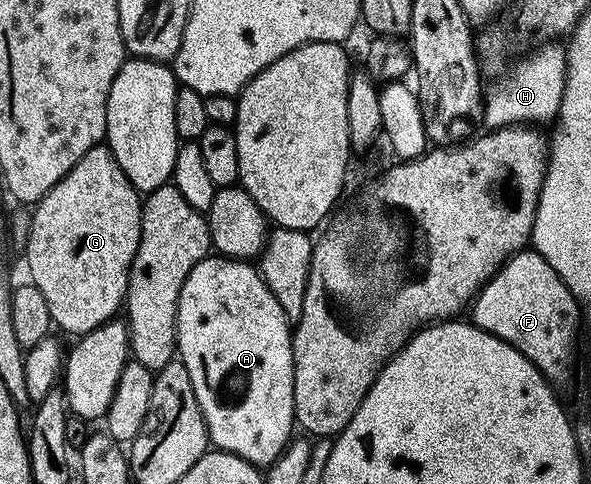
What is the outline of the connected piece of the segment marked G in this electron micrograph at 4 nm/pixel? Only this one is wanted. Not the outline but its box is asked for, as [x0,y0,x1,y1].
[25,143,142,335]

